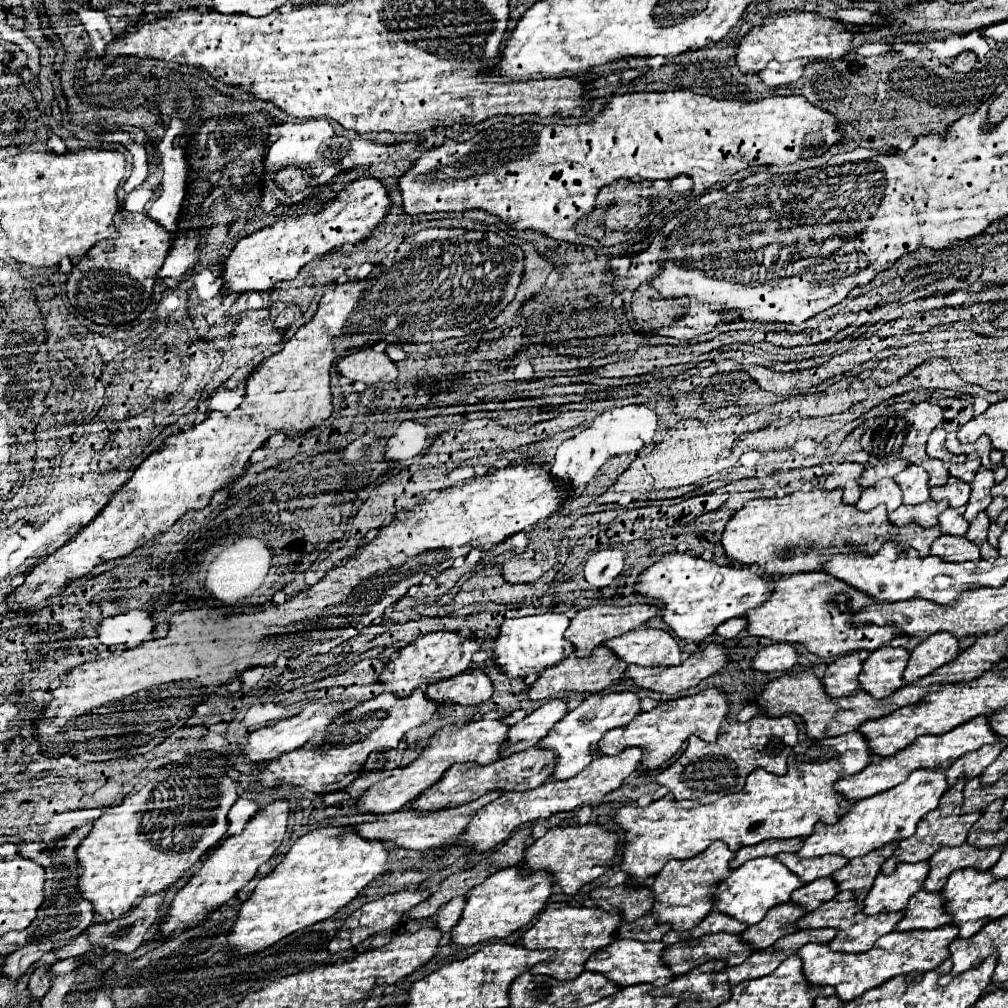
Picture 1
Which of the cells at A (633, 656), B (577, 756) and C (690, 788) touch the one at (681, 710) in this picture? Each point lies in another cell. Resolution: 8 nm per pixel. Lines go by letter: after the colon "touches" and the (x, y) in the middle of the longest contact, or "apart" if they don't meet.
A: apart
B: touches (613, 728)
C: touches (704, 739)

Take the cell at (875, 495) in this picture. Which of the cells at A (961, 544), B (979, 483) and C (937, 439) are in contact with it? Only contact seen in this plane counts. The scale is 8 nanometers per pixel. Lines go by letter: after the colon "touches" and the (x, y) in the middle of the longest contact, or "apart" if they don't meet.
A: apart
B: apart
C: apart

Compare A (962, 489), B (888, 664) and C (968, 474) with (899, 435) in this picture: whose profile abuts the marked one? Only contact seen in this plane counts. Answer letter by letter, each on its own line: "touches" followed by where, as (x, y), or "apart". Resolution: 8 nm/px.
A: touches (941, 485)
B: apart
C: touches (948, 470)

